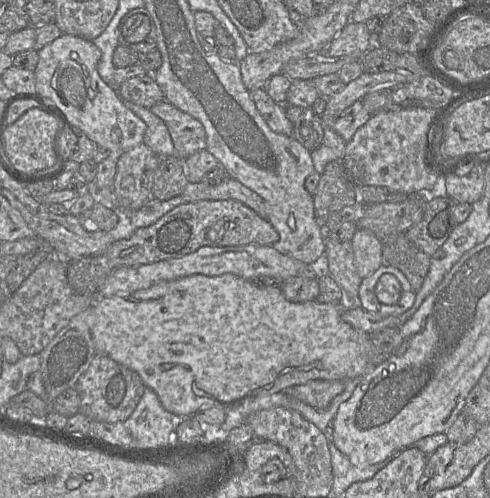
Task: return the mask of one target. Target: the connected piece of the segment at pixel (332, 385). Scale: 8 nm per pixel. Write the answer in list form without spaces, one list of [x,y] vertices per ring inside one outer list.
[[[315,379],[305,384],[288,387],[280,392],[285,392],[316,409],[326,409],[345,386],[346,380]]]

